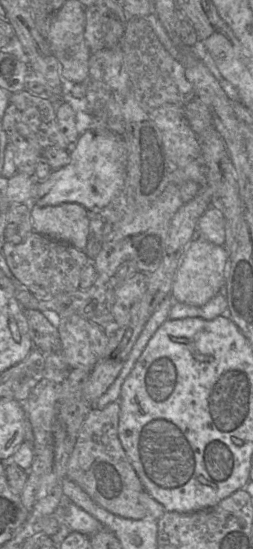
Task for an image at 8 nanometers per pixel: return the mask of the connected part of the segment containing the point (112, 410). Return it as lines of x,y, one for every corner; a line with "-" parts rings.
109,403
102,409
92,408
81,425
67,464
66,477
77,484
99,506
127,519
155,519
158,521
166,512
144,488
131,465
118,436
120,404

